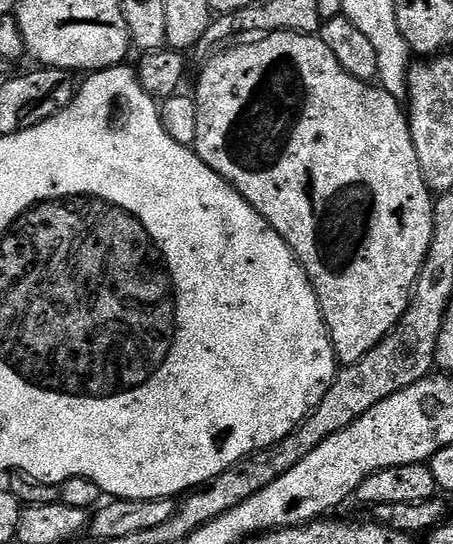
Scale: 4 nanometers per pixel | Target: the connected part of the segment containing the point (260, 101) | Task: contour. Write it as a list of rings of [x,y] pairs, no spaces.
[[[269,31],[253,39],[256,39],[253,43],[244,43],[241,47],[229,46],[227,49],[217,50],[203,64],[200,80],[196,83],[196,91],[194,90],[198,105],[198,137],[194,150],[205,165],[222,176],[283,237],[312,283],[337,360],[344,365],[356,363],[366,357],[366,353],[370,353],[374,345],[382,342],[406,313],[408,301],[412,298],[412,288],[416,286],[416,278],[430,249],[434,229],[434,195],[428,190],[422,177],[422,169],[418,169],[418,153],[414,153],[414,141],[410,137],[408,117],[401,100],[395,99],[379,85],[363,83],[358,81],[358,77],[350,77],[350,73],[346,73],[346,69],[338,65],[338,57],[330,53],[330,45],[326,45],[319,34]]]

